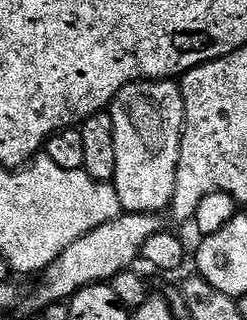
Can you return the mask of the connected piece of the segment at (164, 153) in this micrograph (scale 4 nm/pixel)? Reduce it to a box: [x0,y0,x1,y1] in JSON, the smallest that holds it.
[108,79,185,215]

